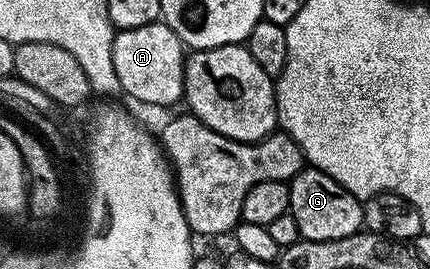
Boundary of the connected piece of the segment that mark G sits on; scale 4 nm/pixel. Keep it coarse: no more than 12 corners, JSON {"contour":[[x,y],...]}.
{"contour":[[320,169],[289,182],[304,241],[363,229],[363,206]]}

